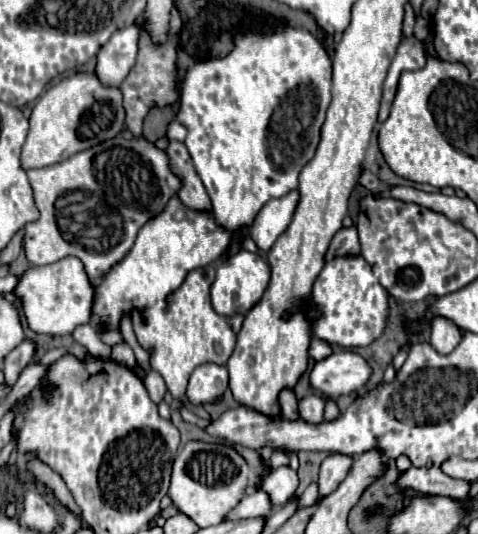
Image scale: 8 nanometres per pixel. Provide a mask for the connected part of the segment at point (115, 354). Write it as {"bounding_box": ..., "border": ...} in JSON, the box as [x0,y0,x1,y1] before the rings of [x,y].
{"bounding_box":[112,341,136,369],"border":[[[124,341],[112,347],[112,359],[114,359],[116,363],[120,363],[120,365],[128,367],[128,369],[134,369],[134,367],[136,367],[134,351],[132,351],[132,349],[130,349],[130,345],[128,345],[128,343],[124,343]]]}

